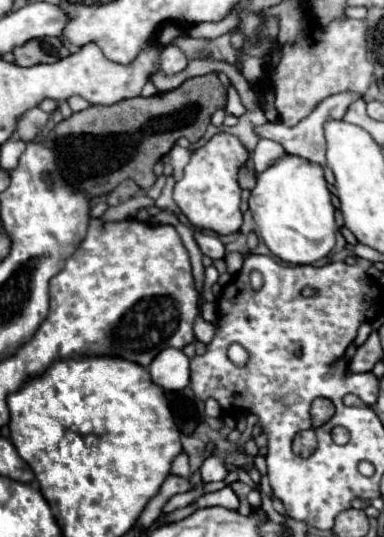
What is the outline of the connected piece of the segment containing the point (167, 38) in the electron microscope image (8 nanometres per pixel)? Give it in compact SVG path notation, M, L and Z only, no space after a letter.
M166 24L164 28L162 28L162 32L158 34L158 44L172 44L178 36L182 36L184 34L184 30L182 28L178 28L178 26L172 26L172 24Z

